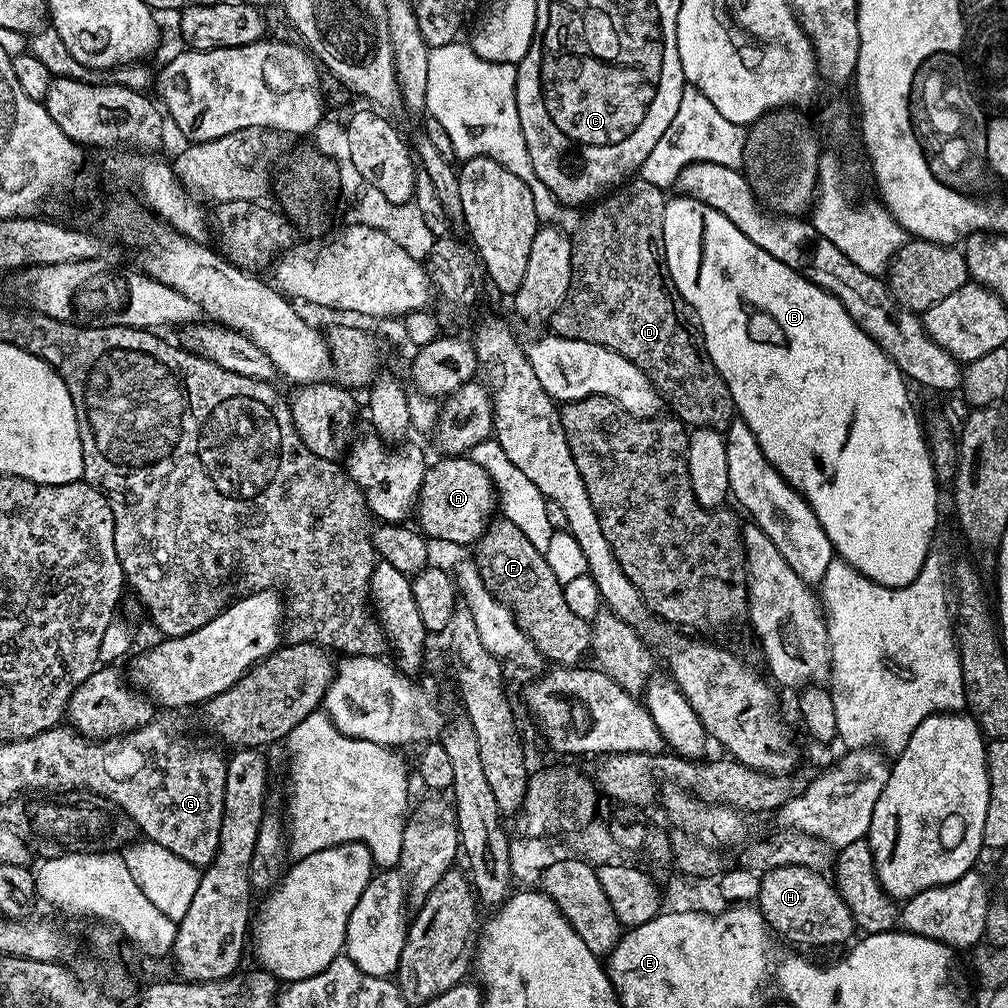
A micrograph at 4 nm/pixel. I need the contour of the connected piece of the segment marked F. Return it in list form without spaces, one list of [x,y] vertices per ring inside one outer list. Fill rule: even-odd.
[[[505,518],[493,519],[485,527],[474,551],[474,563],[480,569],[481,577],[492,592],[511,608],[516,623],[532,641],[535,651],[562,666],[579,665],[584,651],[590,648],[590,624],[566,606],[564,585],[550,570],[545,553],[536,550],[526,534]]]

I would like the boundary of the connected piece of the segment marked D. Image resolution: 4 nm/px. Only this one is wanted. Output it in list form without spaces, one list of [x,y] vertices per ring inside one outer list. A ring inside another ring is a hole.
[[[632,178],[623,186],[609,191],[603,199],[587,209],[588,217],[581,222],[576,236],[571,237],[570,290],[551,318],[551,331],[567,340],[581,340],[606,346],[622,354],[622,358],[630,358],[630,362],[634,362],[646,372],[657,386],[662,385],[667,399],[668,396],[672,399],[672,406],[677,412],[675,415],[685,425],[692,428],[727,430],[732,421],[737,419],[736,403],[722,374],[718,374],[714,362],[704,351],[704,338],[694,323],[693,313],[688,303],[676,292],[672,281],[664,257],[665,203],[665,189],[645,180]]]

